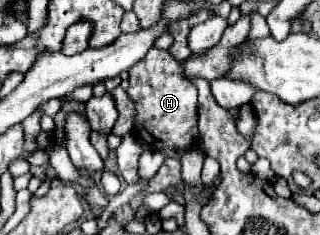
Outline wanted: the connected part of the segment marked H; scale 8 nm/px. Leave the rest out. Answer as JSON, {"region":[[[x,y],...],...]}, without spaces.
{"region":[[[151,48],[145,60],[139,60],[129,70],[131,88],[127,94],[135,100],[139,112],[139,124],[145,128],[147,140],[153,142],[156,150],[165,148],[189,148],[191,142],[197,144],[197,90],[195,86],[181,76],[181,62],[175,60],[169,50]]]}

